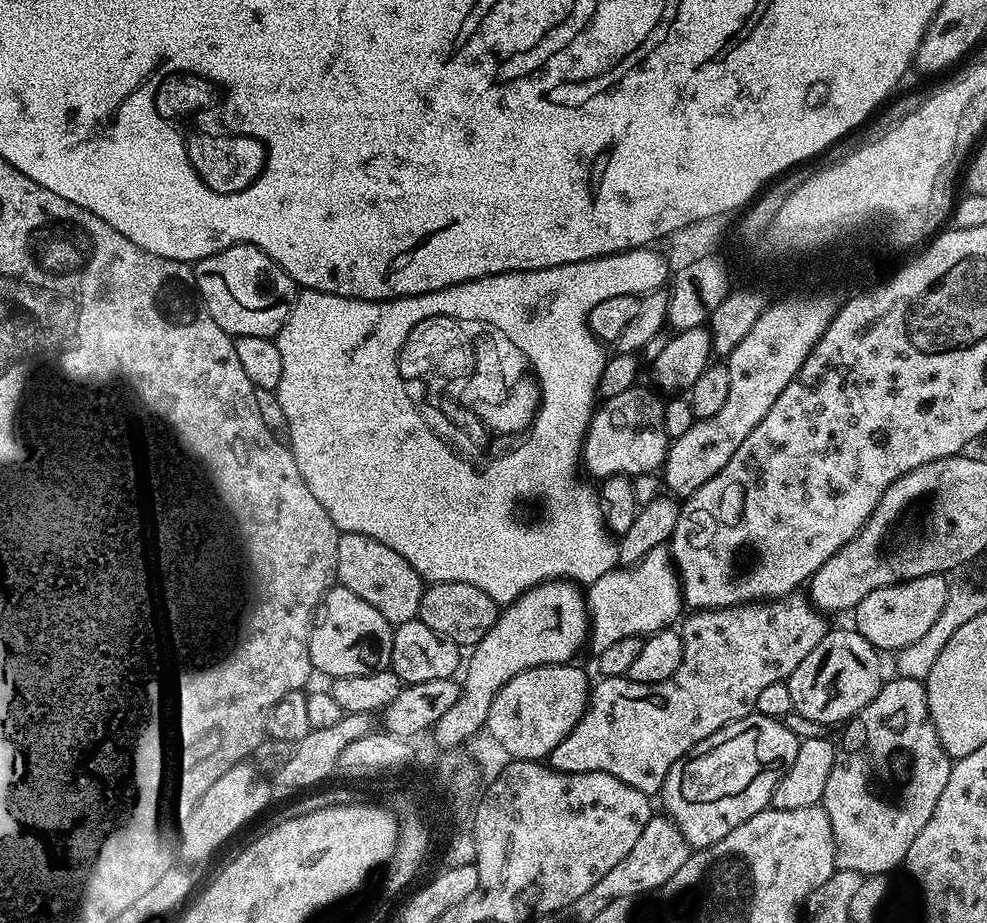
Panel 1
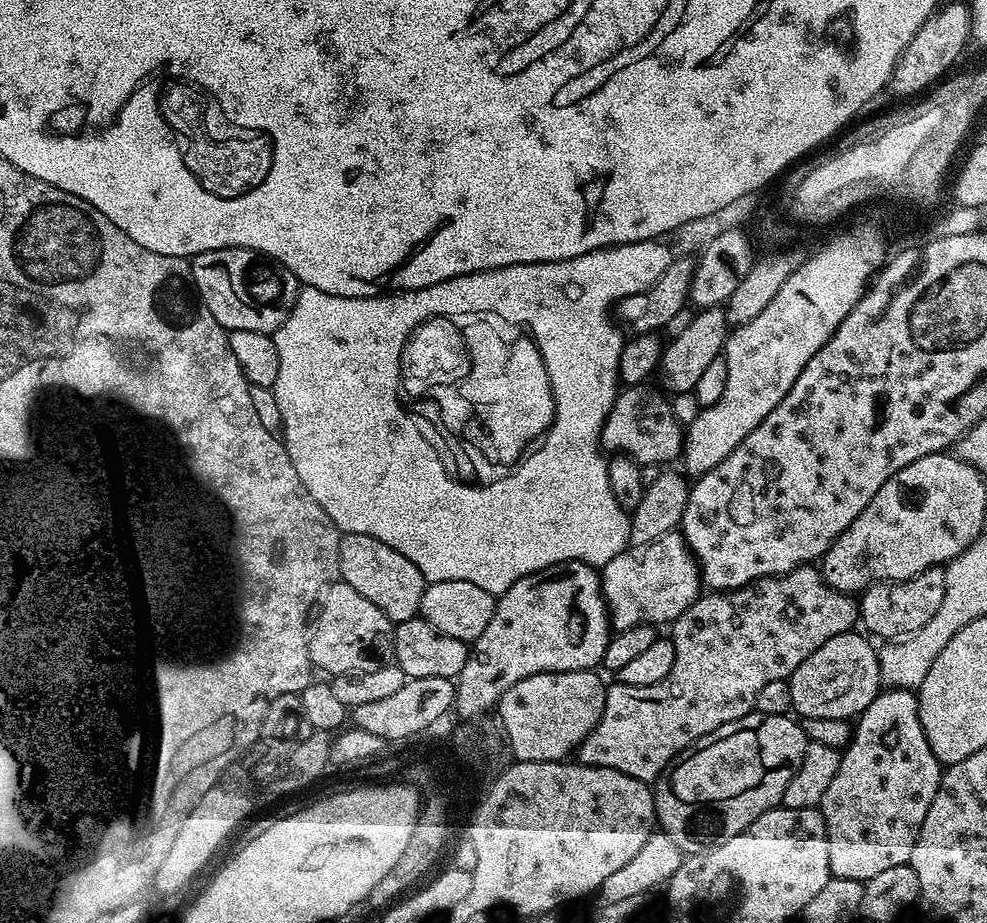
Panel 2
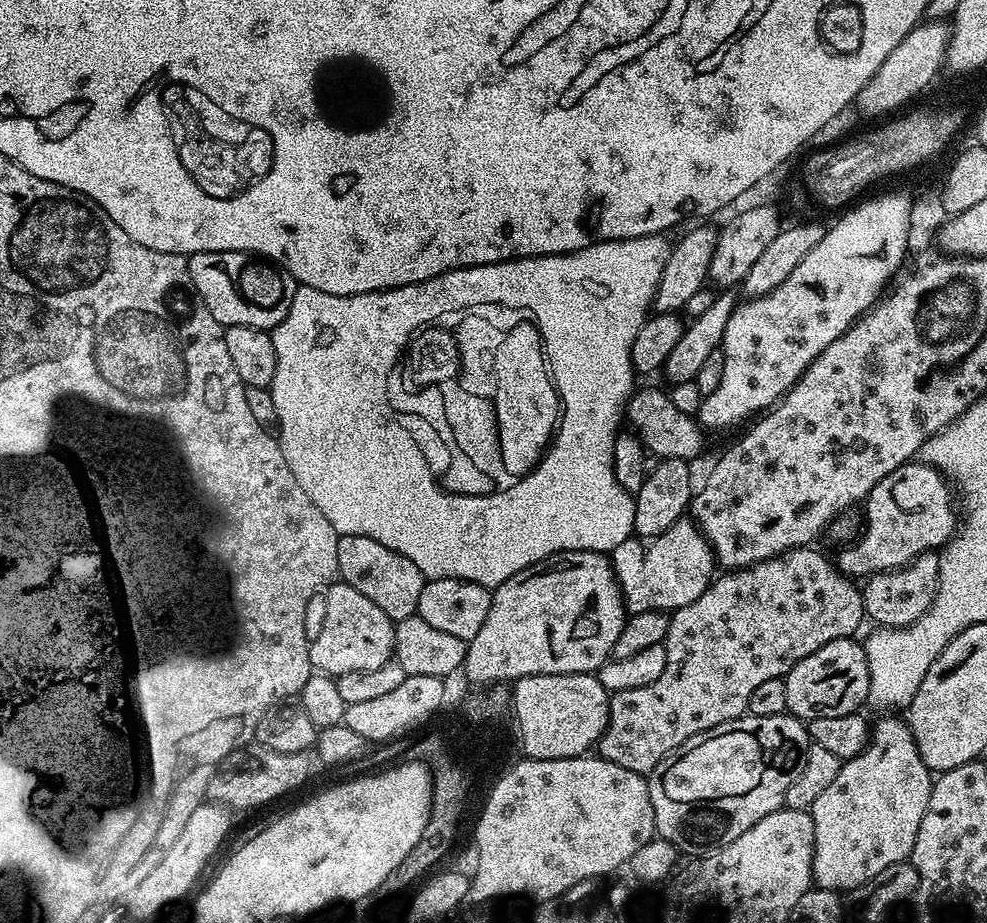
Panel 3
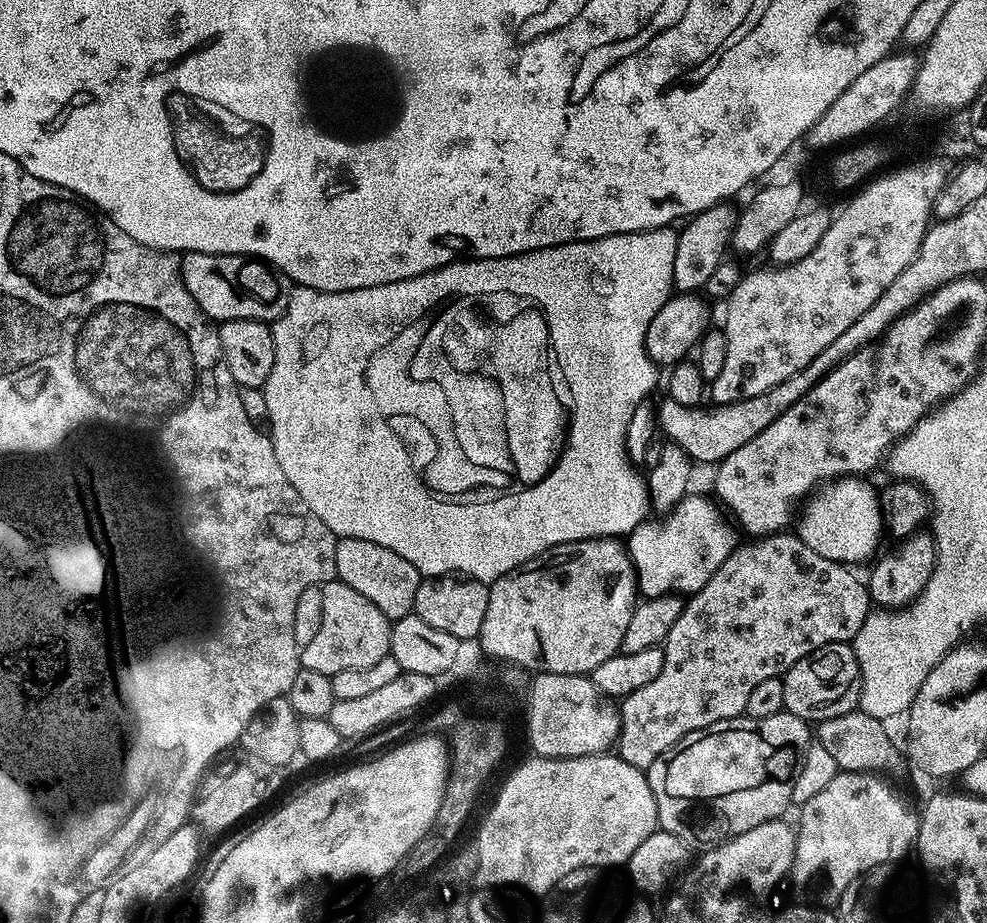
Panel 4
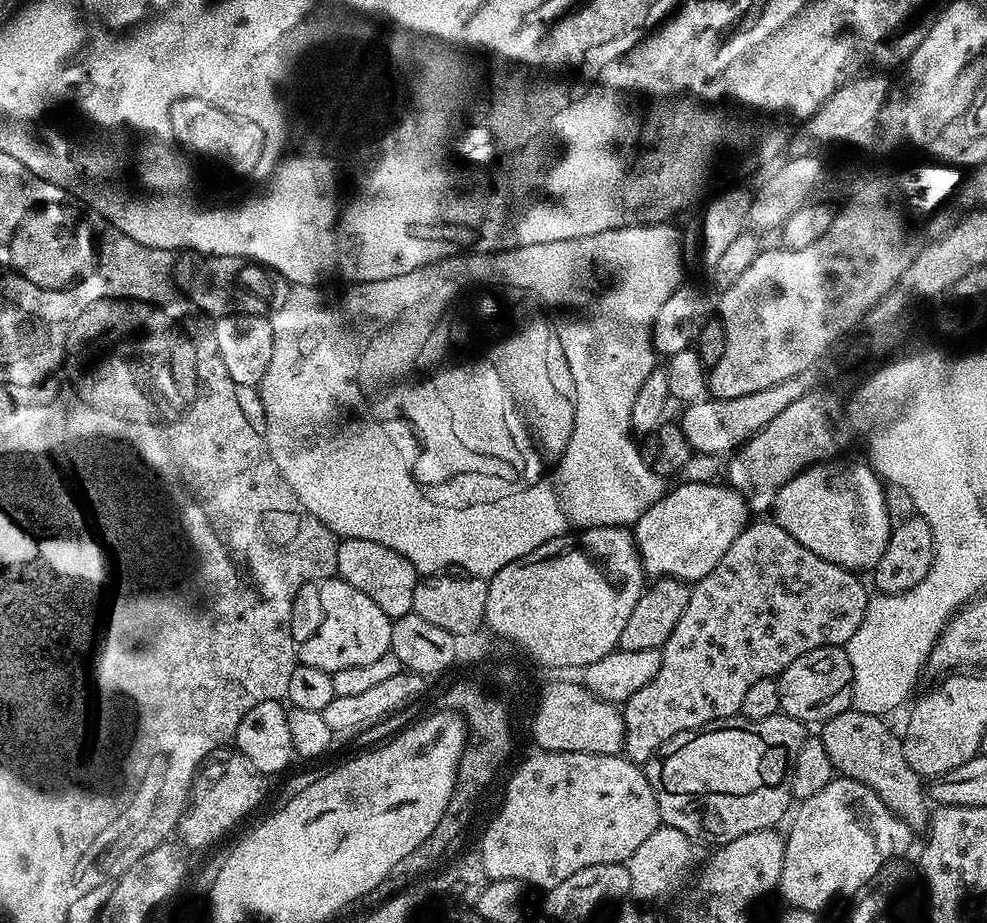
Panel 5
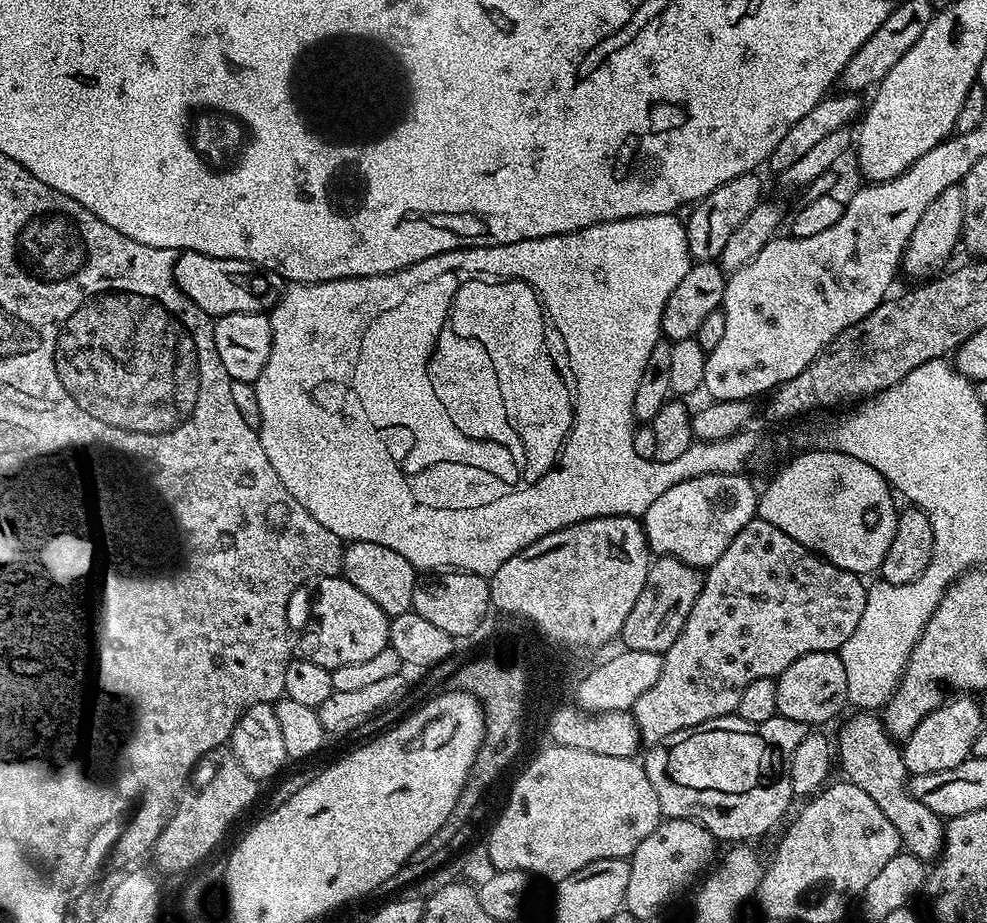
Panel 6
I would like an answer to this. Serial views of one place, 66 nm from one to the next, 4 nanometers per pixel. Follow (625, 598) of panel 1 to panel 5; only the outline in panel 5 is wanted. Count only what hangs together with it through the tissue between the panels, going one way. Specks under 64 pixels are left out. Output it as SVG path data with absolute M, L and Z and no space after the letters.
M680 482L673 492L672 489L665 491L664 497L654 502L634 525L636 548L645 573L652 578L675 578L685 582L706 578L706 574L722 562L722 554L730 550L730 542L734 542L749 523L748 512L750 505L743 494L727 483Z

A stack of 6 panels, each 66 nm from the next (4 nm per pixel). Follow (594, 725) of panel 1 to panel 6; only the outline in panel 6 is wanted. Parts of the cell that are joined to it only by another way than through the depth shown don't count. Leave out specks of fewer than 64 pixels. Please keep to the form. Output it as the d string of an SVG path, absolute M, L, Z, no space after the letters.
M754 518L726 546L726 554L707 569L704 585L686 618L686 626L663 653L662 674L658 682L638 698L630 709L640 731L641 741L651 746L678 730L686 730L710 718L733 715L742 690L758 678L781 676L798 658L811 652L835 652L854 634L854 626L866 610L865 581L857 573L834 566L812 549L782 534L778 526Z

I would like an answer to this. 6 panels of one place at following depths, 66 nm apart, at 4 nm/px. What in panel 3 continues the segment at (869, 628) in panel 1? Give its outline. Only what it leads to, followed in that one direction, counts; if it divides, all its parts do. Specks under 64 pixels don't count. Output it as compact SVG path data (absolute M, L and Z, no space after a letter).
M927 552L911 560L904 568L867 577L862 584L865 617L882 628L905 628L918 622L918 618L922 618L934 602L934 594L938 590L939 561L936 552Z

